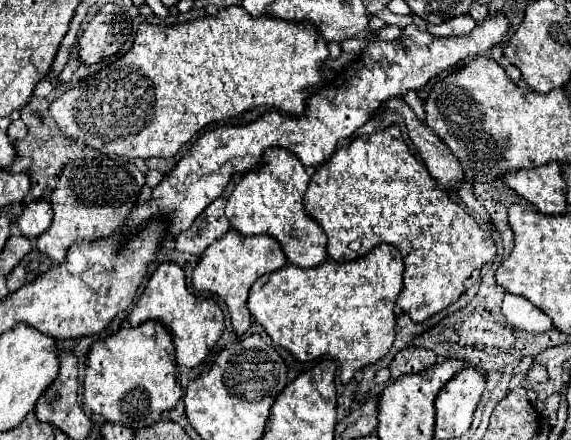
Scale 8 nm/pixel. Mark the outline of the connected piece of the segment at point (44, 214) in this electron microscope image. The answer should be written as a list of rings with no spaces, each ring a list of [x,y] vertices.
[[[37,200],[25,206],[23,214],[17,218],[17,228],[21,232],[21,236],[25,238],[39,238],[43,234],[43,230],[47,230],[51,226],[53,220],[53,210],[51,204],[47,200]]]

